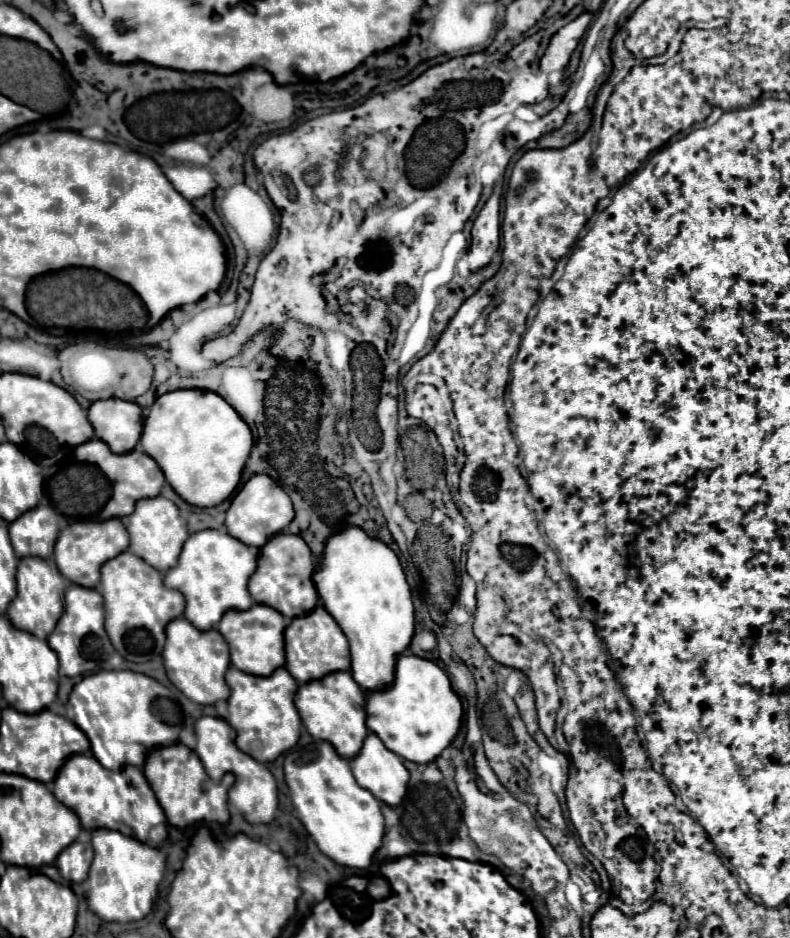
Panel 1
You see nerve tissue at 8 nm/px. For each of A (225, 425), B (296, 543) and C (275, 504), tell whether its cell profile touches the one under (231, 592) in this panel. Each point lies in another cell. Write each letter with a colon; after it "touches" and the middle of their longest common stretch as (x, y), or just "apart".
A: apart
B: touches (251, 575)
C: touches (240, 540)

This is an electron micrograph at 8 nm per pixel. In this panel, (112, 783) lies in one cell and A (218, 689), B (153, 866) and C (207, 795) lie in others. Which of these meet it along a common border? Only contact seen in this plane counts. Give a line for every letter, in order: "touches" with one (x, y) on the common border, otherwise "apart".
A: apart
B: touches (120, 833)
C: touches (155, 795)

